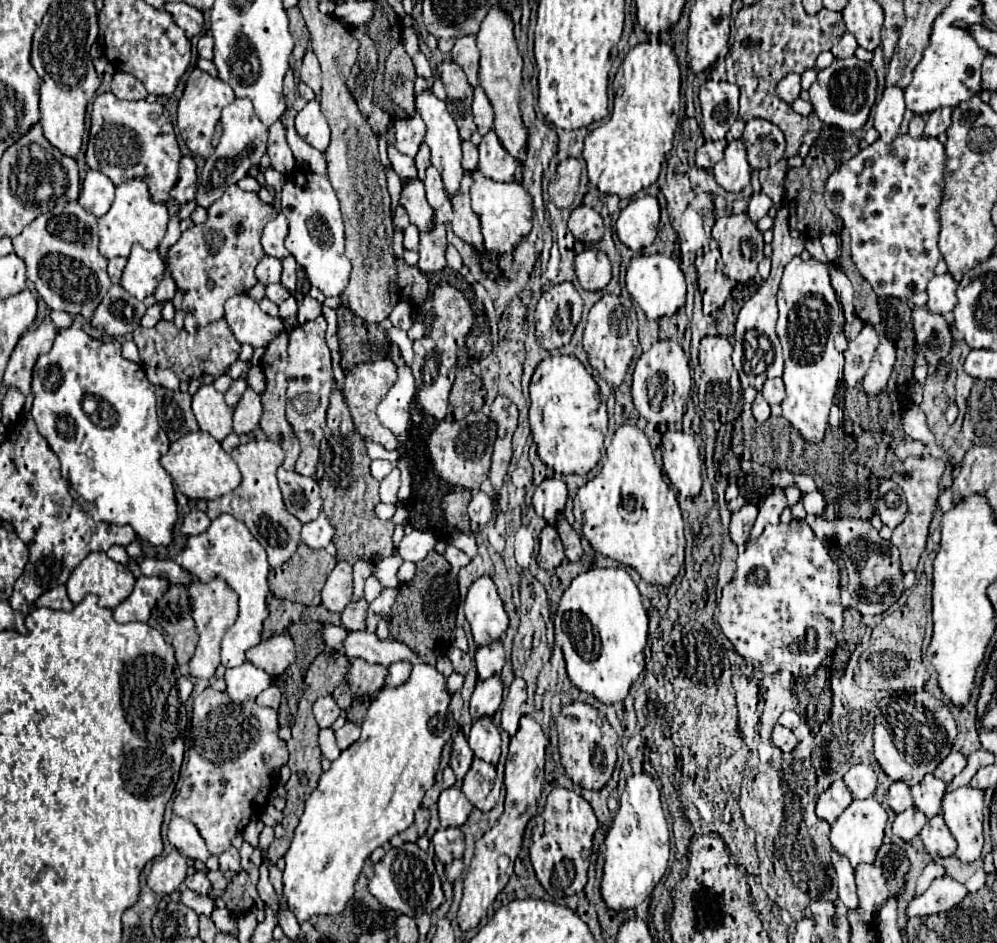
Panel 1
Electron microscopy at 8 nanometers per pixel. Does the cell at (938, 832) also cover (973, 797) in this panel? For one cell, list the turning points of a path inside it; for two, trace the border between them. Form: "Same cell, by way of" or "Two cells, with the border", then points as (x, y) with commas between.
Two cells, with the border (942, 815), (958, 844), (954, 854)

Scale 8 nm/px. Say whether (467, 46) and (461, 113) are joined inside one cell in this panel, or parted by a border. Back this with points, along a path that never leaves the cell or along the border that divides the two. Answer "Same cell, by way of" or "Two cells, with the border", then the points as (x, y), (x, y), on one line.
Two cells, with the border (451, 58), (463, 68), (469, 84), (474, 87)

